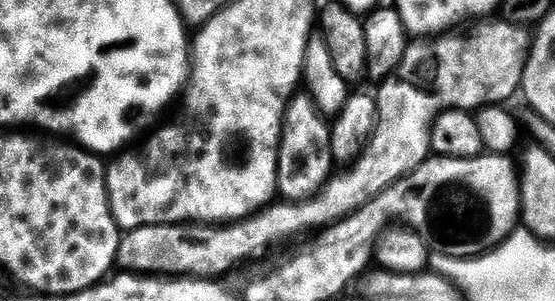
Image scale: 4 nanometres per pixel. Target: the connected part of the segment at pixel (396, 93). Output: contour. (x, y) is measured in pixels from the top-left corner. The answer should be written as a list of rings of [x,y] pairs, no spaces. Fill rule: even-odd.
[[[477,19],[472,23],[464,26],[465,33],[457,33],[458,31],[445,31],[440,35],[425,35],[420,39],[410,40],[409,46],[405,48],[405,54],[403,55],[401,62],[398,63],[395,70],[395,75],[390,75],[380,82],[381,85],[375,91],[376,98],[376,121],[373,124],[373,130],[368,134],[367,140],[369,142],[365,145],[365,150],[356,154],[355,160],[352,162],[353,169],[345,169],[334,172],[332,176],[322,185],[321,189],[317,193],[314,193],[312,197],[306,197],[304,201],[286,201],[282,200],[281,205],[278,203],[270,203],[264,208],[257,210],[255,213],[249,214],[248,217],[241,218],[240,221],[232,223],[182,223],[179,225],[144,225],[143,228],[130,229],[121,238],[119,243],[119,251],[117,252],[117,265],[120,266],[124,272],[127,273],[140,273],[142,275],[184,275],[187,277],[208,277],[210,279],[221,279],[226,276],[225,273],[228,269],[233,269],[236,265],[241,265],[244,261],[249,261],[252,257],[257,257],[261,252],[264,251],[268,245],[277,245],[280,241],[285,241],[288,237],[297,237],[300,233],[305,233],[308,229],[315,229],[311,231],[321,231],[324,225],[333,225],[336,221],[341,221],[344,217],[349,217],[352,213],[357,213],[366,208],[369,202],[376,201],[382,193],[385,192],[389,186],[394,185],[396,181],[400,181],[401,178],[407,176],[411,171],[415,171],[419,166],[428,161],[431,156],[431,150],[429,148],[429,131],[433,126],[433,120],[438,113],[442,113],[447,109],[464,109],[466,111],[476,111],[483,109],[487,105],[501,105],[502,103],[509,103],[513,96],[518,96],[521,80],[523,79],[523,71],[525,70],[525,64],[529,58],[529,50],[531,48],[531,33],[529,33],[524,24],[516,21],[507,21],[504,19],[496,19],[497,21],[489,21],[493,19]]]

